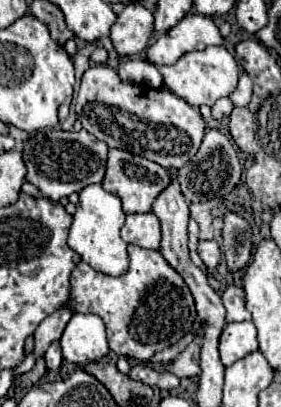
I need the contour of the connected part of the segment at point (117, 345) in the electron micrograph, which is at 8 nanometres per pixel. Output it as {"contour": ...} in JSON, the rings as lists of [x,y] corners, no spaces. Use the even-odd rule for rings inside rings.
{"contour":[[[129,246],[129,270],[121,276],[109,276],[93,270],[89,264],[79,262],[71,272],[71,294],[69,304],[47,316],[35,330],[35,354],[41,356],[47,346],[61,338],[67,322],[77,313],[93,313],[103,318],[109,338],[109,348],[119,356],[135,360],[151,358],[153,354],[177,344],[191,332],[197,310],[193,296],[183,278],[167,266],[165,258],[157,250]]]}

